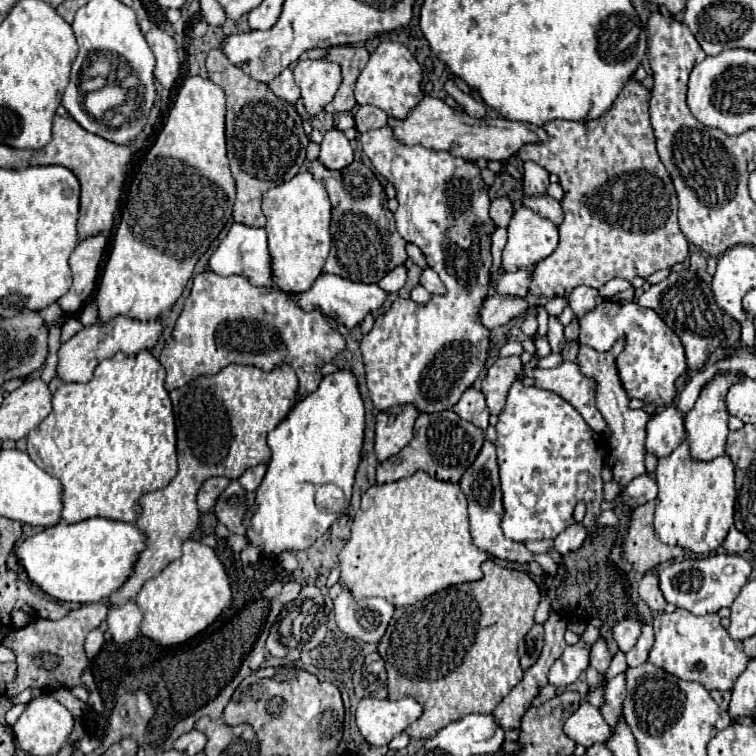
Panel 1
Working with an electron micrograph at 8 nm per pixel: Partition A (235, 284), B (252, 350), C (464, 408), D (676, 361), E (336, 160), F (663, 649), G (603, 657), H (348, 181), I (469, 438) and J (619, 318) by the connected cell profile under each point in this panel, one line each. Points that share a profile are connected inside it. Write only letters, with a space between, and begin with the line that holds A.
A B
C
D J
E
F
G
H
I

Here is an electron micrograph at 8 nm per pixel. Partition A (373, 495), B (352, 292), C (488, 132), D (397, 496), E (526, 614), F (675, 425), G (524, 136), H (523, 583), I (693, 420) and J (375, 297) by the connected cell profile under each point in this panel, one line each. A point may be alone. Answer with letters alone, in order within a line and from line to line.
A D
B J
C G
E H
F
I

